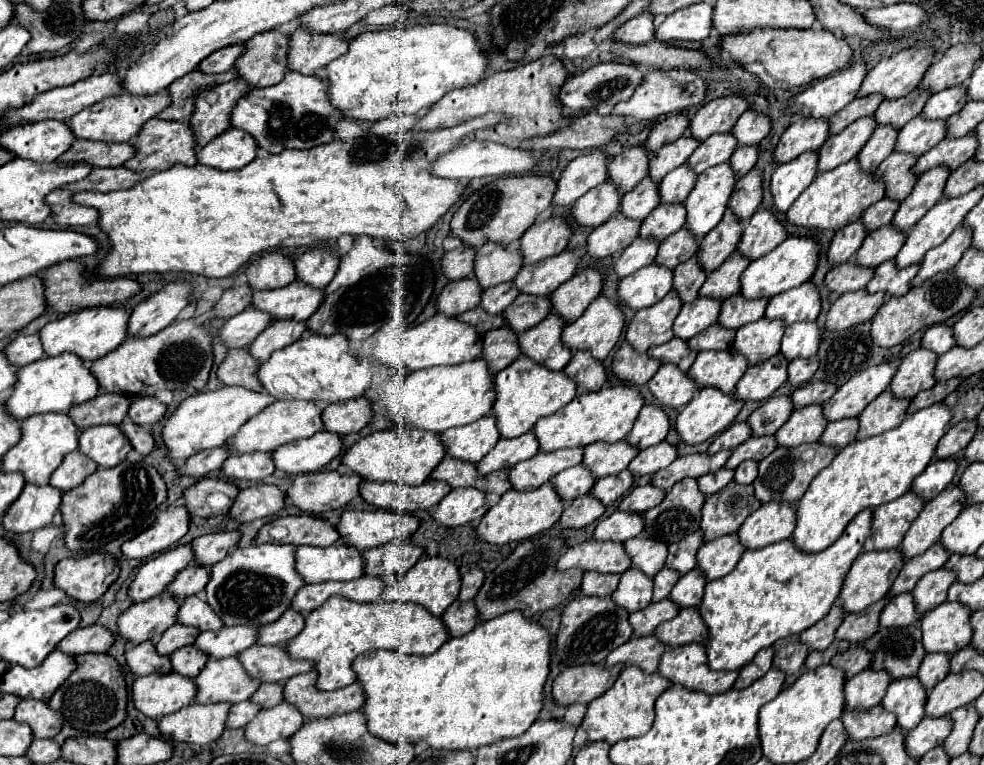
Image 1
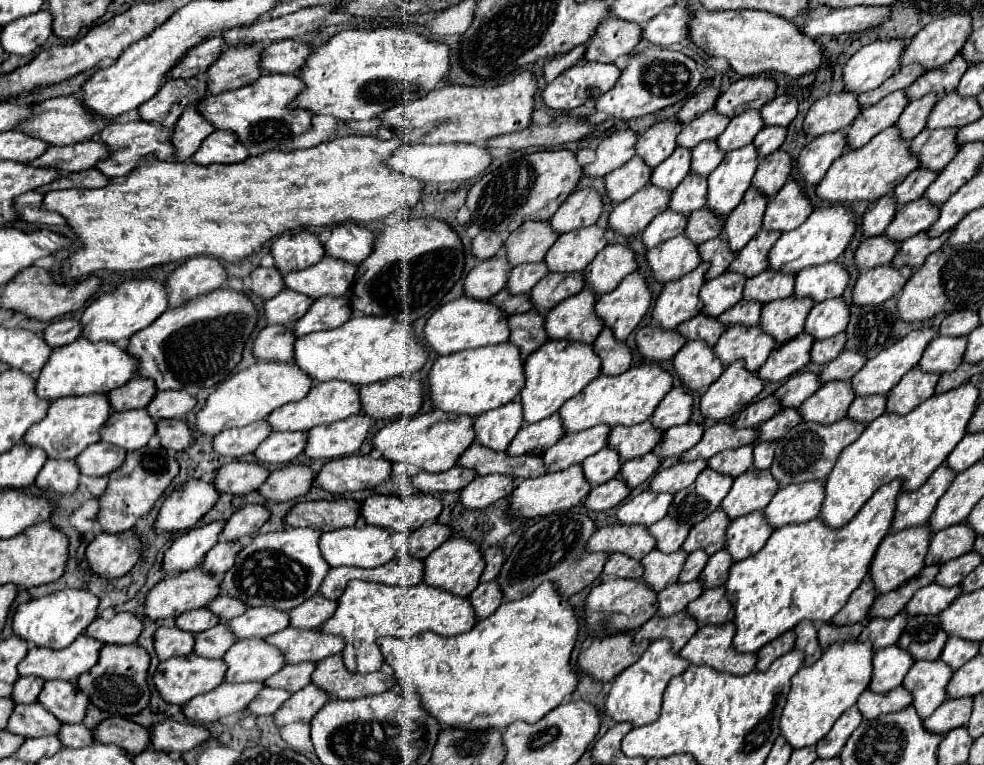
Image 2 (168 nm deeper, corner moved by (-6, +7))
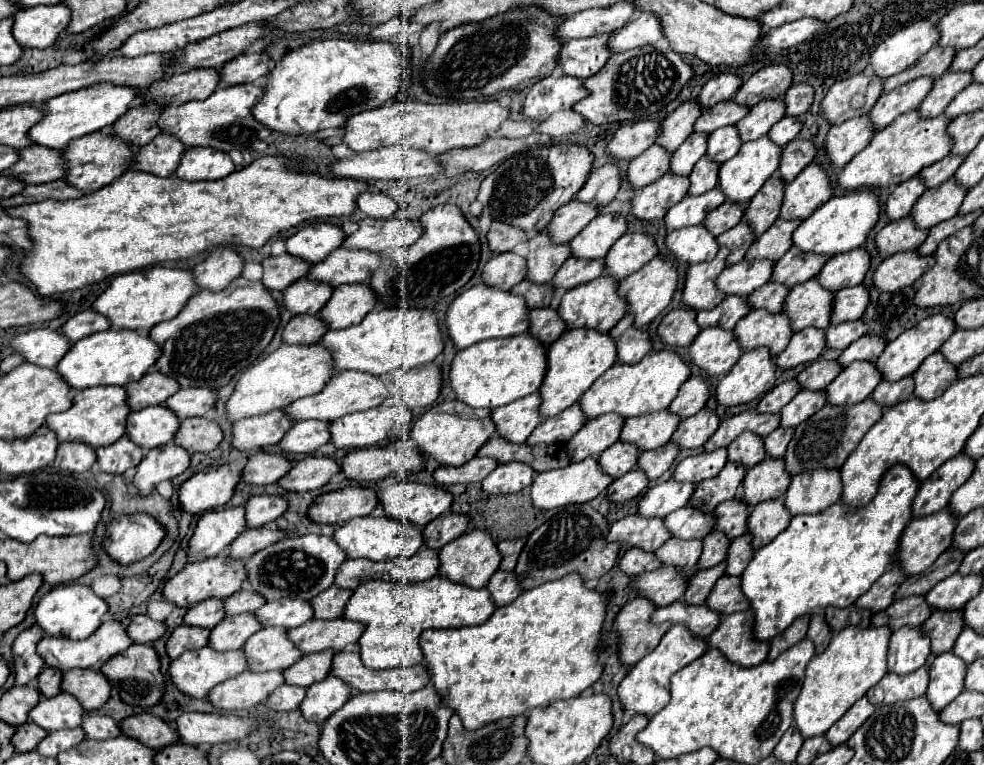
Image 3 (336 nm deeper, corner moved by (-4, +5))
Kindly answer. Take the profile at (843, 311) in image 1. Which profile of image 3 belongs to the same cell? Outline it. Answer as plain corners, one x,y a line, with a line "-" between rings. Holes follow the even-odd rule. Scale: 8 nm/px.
917,251
895,253
877,267
873,283
879,291
897,291
913,285
929,267
933,267
933,255
919,255

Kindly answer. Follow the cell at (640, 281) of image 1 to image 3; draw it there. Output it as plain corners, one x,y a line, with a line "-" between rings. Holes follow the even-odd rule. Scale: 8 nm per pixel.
703,223
671,231
667,235
667,247
675,259
687,261
689,265
711,261
719,251
715,235
711,235

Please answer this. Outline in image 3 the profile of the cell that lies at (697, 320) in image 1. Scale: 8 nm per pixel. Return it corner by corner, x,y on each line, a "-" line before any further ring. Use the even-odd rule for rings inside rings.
743,259
737,265
727,267
719,275
717,287
727,295
747,297
765,281
769,281
771,273
773,273
773,263
769,263
769,259
759,259
757,263
749,263
747,259

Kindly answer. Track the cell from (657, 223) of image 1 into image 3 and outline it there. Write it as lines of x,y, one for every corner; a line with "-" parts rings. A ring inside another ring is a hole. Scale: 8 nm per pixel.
707,155
701,157
699,163
695,163
689,179
691,179
691,187
689,187
689,195
703,195
705,191
709,191
711,187
717,185
717,171
721,165
713,163

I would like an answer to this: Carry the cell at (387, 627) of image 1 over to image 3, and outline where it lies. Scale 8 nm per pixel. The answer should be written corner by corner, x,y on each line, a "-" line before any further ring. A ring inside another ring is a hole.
437,575
421,583
367,581
353,591
343,617
367,623
367,629
359,639
363,663
371,669
393,669
421,663
423,653
419,647
419,635
425,629
481,625
495,609
497,607
487,589
471,589

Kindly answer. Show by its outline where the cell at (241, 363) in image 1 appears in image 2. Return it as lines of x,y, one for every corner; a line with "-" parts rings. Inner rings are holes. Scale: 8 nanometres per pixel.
269,325
257,333
251,351
257,361
289,363
293,355
293,341
295,341
295,335
291,333
289,327

